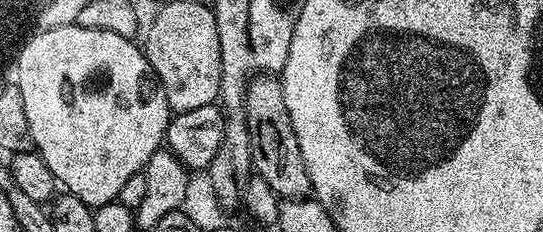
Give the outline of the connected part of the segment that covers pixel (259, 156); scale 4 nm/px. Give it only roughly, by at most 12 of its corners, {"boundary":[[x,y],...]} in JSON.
{"boundary":[[263,73],[245,93],[253,170],[279,200],[310,178],[282,84]]}

